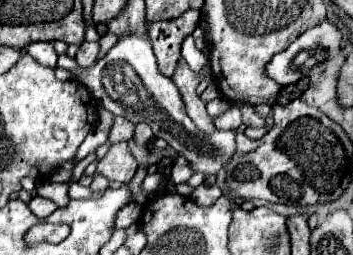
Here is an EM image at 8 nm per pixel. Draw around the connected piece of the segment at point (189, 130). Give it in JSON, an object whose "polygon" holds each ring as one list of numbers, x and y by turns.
{"polygon":[[124,37,120,39,104,59,100,59,90,69,80,69,75,59,66,54,58,56,57,67,71,70,80,77,80,81,88,87,94,99,102,101,102,107,114,115,122,115,132,123,148,123,154,131,154,137,162,137,178,155,186,157,192,163,194,173,202,173,204,177,216,177,220,167,226,167,236,151,236,135,246,130,242,124,234,131,218,131,212,135,200,135,192,119,188,119,184,111,184,101,180,99,180,91,170,77,164,77,158,71,156,57,152,53,152,45,146,37]]}

